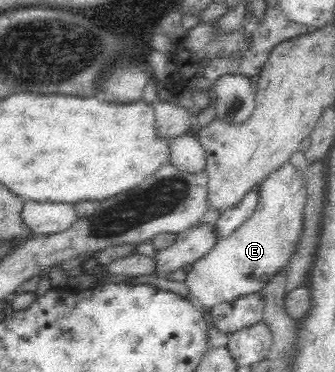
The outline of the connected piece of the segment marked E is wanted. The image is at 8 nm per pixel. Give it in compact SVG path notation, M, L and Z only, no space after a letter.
M288 161L272 172L259 187L258 203L253 214L228 237L217 240L205 256L187 268L184 280L189 288L187 297L205 313L222 304L222 301L233 301L261 291L276 271L285 269L285 264L296 251L304 231L304 171Z

